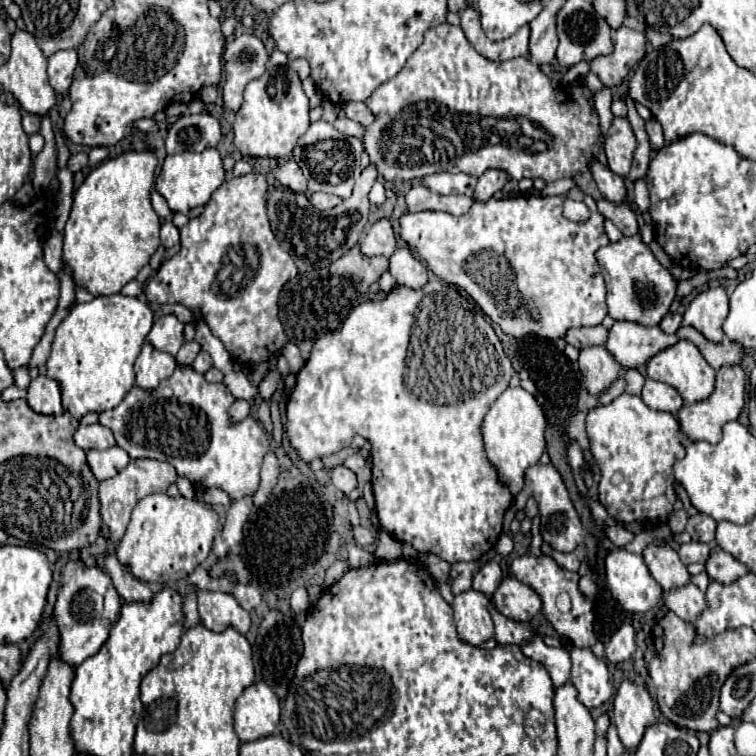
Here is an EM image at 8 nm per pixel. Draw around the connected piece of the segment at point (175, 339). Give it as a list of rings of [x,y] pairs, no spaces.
[[[161,316],[151,332],[145,338],[155,350],[167,352],[171,356],[177,356],[177,350],[183,344],[183,324],[175,316]]]

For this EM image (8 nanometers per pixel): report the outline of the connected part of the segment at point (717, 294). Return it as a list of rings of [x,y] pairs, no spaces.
[[[715,286],[701,292],[683,314],[683,326],[693,326],[707,340],[721,342],[723,340],[723,322],[729,314],[729,298],[725,288]]]

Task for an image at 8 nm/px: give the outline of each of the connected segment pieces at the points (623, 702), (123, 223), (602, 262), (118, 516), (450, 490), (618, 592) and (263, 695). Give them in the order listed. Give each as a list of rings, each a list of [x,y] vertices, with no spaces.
[[[629,680],[621,682],[613,700],[613,722],[623,746],[633,754],[645,734],[645,728],[655,722],[653,702],[647,688],[639,688]]]
[[[127,152],[99,164],[75,190],[63,244],[63,266],[71,270],[75,286],[85,288],[93,296],[115,294],[155,254],[161,226],[149,202],[155,166],[157,158],[153,152]]]
[[[641,234],[623,236],[619,242],[609,242],[597,252],[597,262],[607,284],[607,306],[613,320],[629,320],[645,326],[657,326],[669,312],[677,292],[677,280],[653,256],[651,248],[641,240]]]
[[[139,458],[139,460],[131,460],[115,478],[103,480],[99,484],[99,504],[101,504],[101,522],[107,526],[109,536],[113,542],[119,542],[127,530],[127,522],[131,516],[131,510],[135,508],[135,504],[155,492],[165,492],[169,484],[173,484],[177,478],[175,468],[169,462],[161,462],[161,460],[151,460],[151,458]]]
[[[431,278],[431,282],[427,282],[427,286],[419,292],[411,290],[407,286],[397,286],[387,294],[385,300],[363,302],[363,304],[359,304],[351,310],[349,318],[345,320],[345,324],[341,328],[331,330],[325,336],[321,336],[319,340],[315,340],[315,344],[311,348],[311,356],[305,362],[305,366],[301,368],[301,372],[297,374],[297,384],[295,384],[295,388],[293,388],[293,392],[287,400],[285,430],[287,430],[287,436],[289,436],[291,448],[297,450],[299,458],[303,462],[311,462],[315,458],[325,458],[329,454],[335,454],[341,448],[349,446],[349,442],[353,440],[355,434],[369,440],[371,446],[373,446],[371,448],[371,458],[373,458],[373,480],[371,480],[371,484],[373,484],[375,506],[377,506],[377,516],[379,516],[381,528],[387,530],[393,538],[411,544],[417,552],[423,552],[423,554],[433,552],[433,554],[437,554],[439,558],[443,558],[451,564],[459,562],[459,560],[465,560],[465,562],[467,560],[479,560],[483,554],[487,554],[495,546],[495,542],[501,534],[503,514],[513,502],[513,494],[509,492],[507,486],[503,486],[499,482],[495,468],[487,462],[487,456],[485,456],[485,450],[483,450],[483,438],[481,438],[481,422],[483,422],[485,414],[489,412],[491,404],[497,400],[497,396],[501,392],[505,392],[505,388],[509,386],[509,380],[511,380],[515,370],[511,368],[511,362],[505,356],[503,346],[501,346],[499,338],[495,336],[491,324],[489,322],[485,324],[485,320],[475,320],[475,310],[477,310],[477,306],[473,304],[473,300],[469,302],[469,298],[465,294],[461,294],[455,286],[447,286],[437,278]]]
[[[627,550],[609,552],[605,558],[607,586],[627,612],[647,612],[661,600],[663,588],[655,582],[641,554]]]
[[[265,682],[251,684],[235,702],[235,732],[241,742],[271,736],[279,724],[279,714],[275,692]]]

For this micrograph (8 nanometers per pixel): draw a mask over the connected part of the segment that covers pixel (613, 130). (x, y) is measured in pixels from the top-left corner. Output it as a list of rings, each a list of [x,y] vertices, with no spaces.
[[[615,118],[605,140],[605,156],[609,168],[625,178],[629,174],[633,154],[637,148],[637,140],[633,134],[633,128],[627,118]]]

